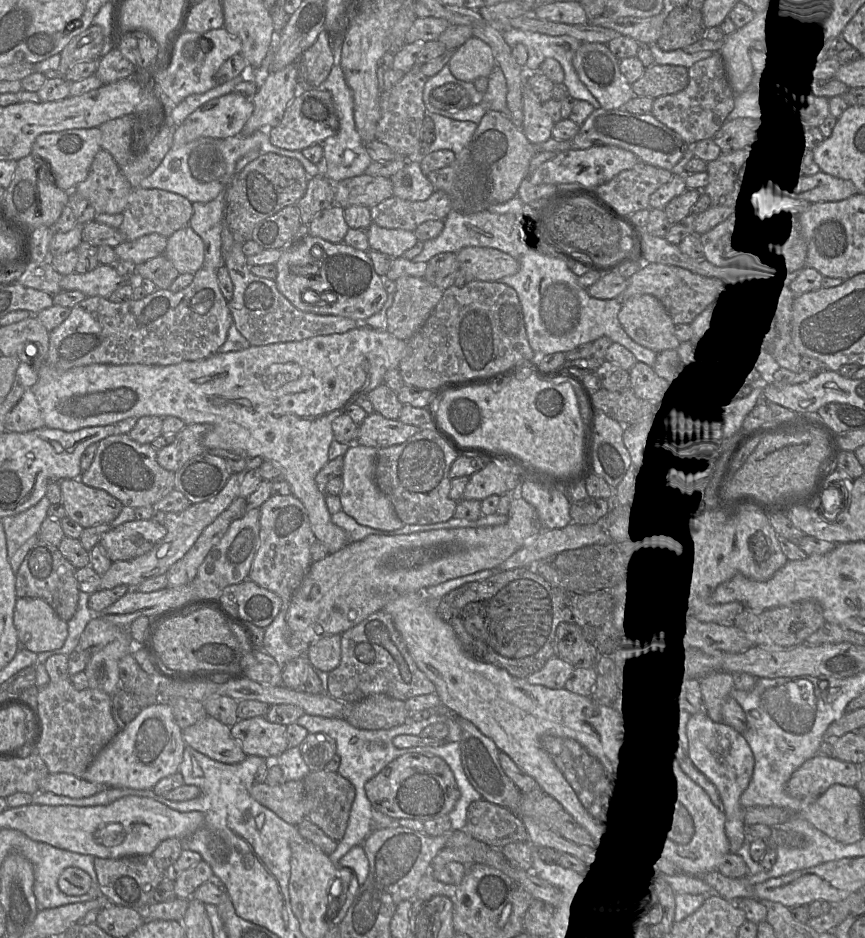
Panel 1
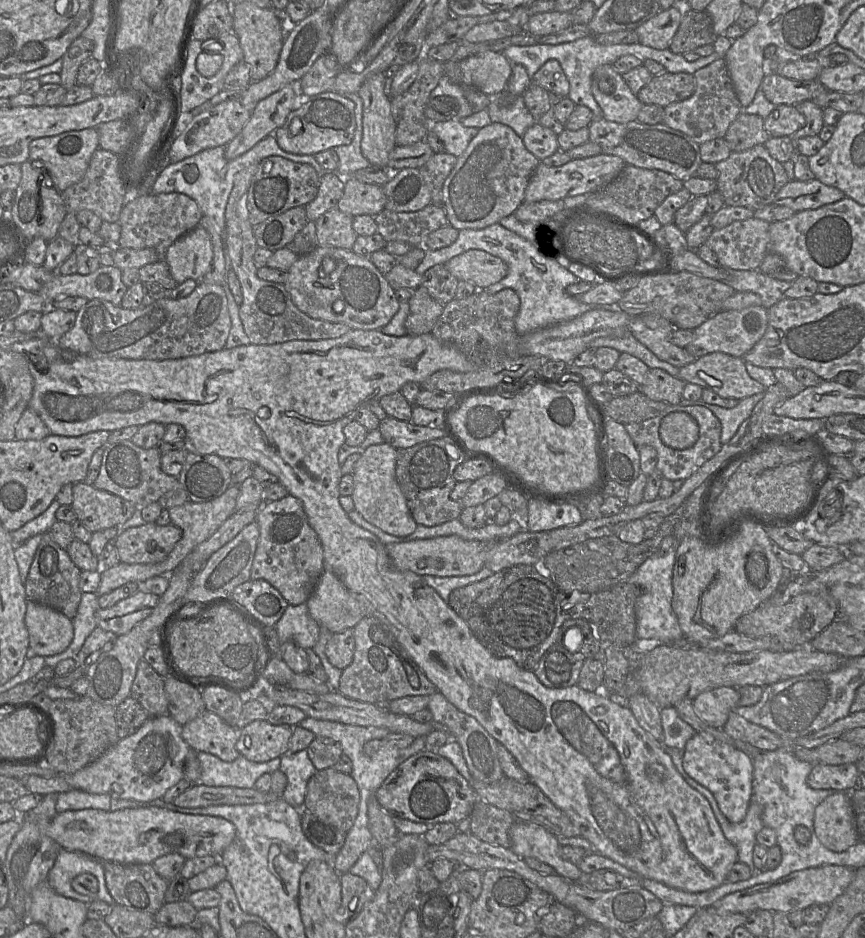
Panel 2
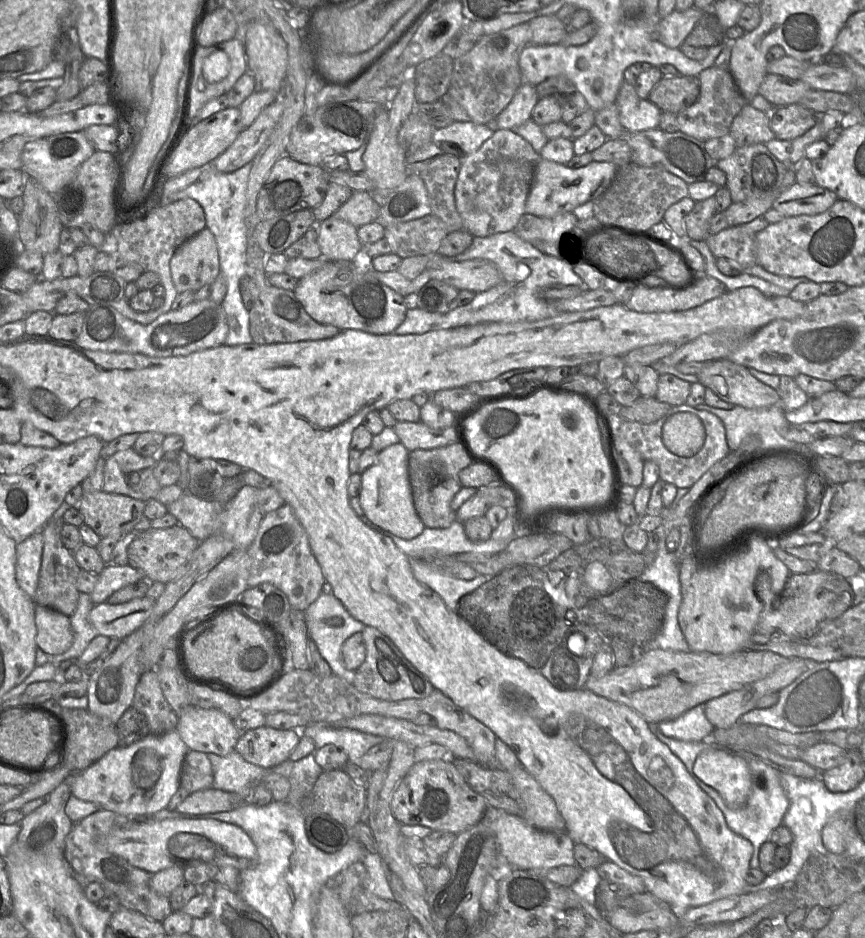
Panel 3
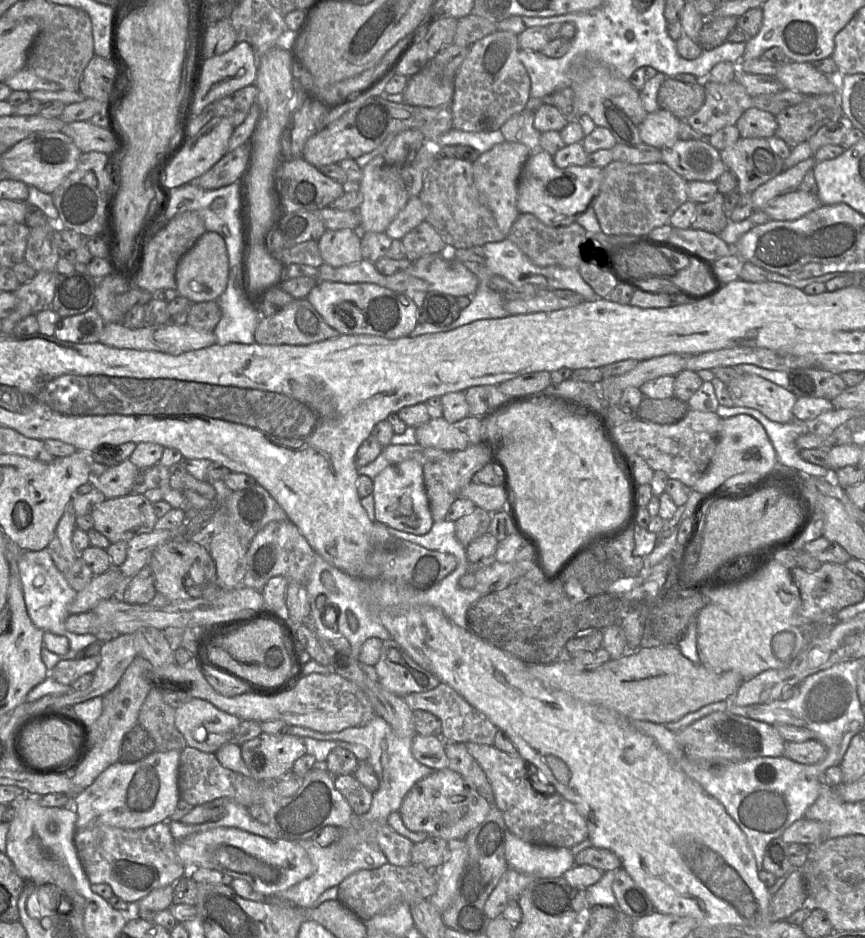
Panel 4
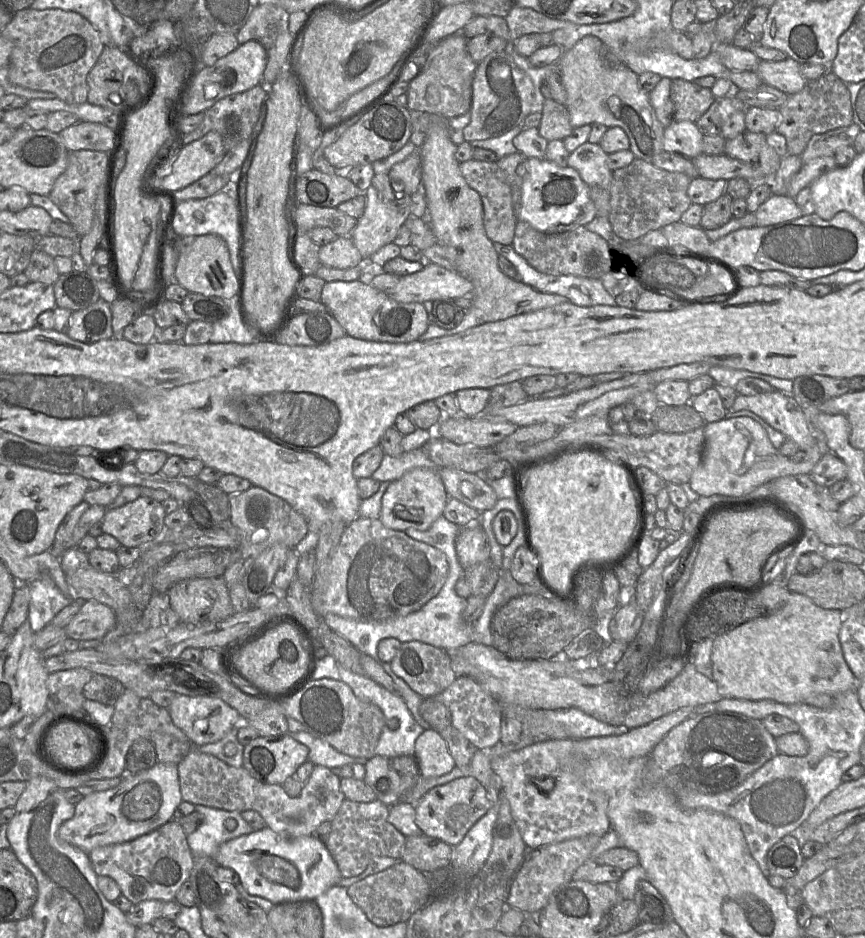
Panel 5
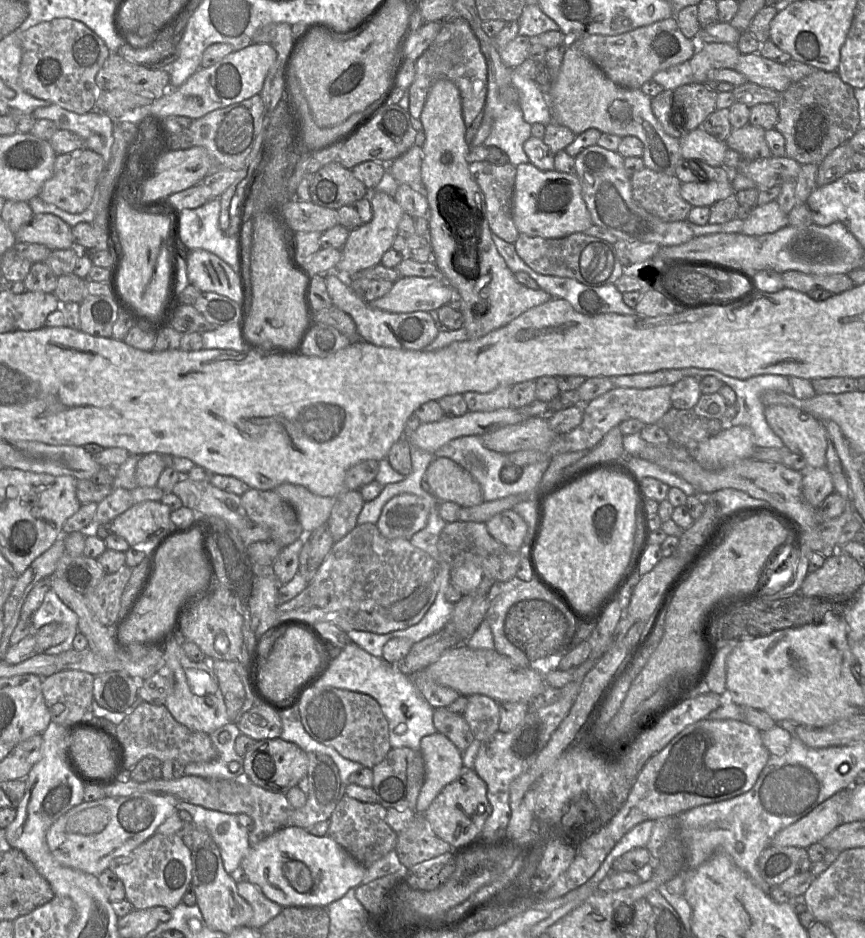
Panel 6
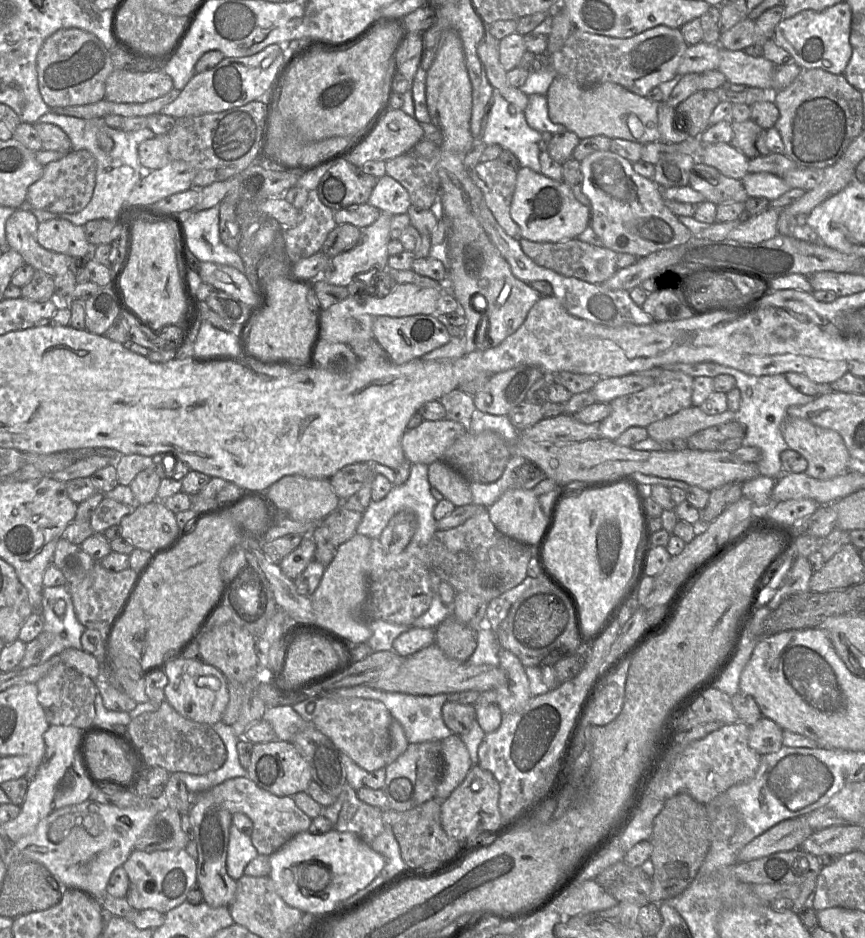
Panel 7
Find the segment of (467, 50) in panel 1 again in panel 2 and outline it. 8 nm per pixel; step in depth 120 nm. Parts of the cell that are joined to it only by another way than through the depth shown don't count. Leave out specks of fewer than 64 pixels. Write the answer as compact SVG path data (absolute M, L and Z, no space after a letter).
M486 50L463 59L460 62L460 68L465 85L474 86L487 95L498 95L506 90L512 75L513 64L503 52Z

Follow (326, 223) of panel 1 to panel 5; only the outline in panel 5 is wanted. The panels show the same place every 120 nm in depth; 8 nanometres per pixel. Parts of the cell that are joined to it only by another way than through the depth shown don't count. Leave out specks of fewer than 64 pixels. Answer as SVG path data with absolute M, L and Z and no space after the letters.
M338 236L334 241L320 246L318 257L321 265L335 269L353 268L362 262L362 256L350 236Z

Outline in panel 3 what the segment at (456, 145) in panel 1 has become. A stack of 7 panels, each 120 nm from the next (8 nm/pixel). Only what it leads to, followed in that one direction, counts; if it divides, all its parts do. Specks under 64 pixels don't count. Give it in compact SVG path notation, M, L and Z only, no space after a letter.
M471 121L456 122L433 130L432 141L454 142L461 148L464 155L471 154L493 135L493 130L486 125L477 125Z

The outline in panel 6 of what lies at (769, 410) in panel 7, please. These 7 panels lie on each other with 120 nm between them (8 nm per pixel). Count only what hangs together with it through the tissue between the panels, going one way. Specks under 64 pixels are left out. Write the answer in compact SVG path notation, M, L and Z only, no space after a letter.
M690 368L690 375L701 379L705 376L714 376L721 380L724 385L731 387L737 396L737 404L739 411L737 415L730 421L726 421L730 426L747 426L751 429L754 437L754 444L756 447L776 448L781 449L784 447L784 443L779 436L777 436L773 430L769 427L765 415L764 404L761 401L761 395L766 390L778 390L789 395L794 394L794 389L789 378L781 375L758 375L748 379L737 379L731 376L725 375L717 370L712 369L700 369Z

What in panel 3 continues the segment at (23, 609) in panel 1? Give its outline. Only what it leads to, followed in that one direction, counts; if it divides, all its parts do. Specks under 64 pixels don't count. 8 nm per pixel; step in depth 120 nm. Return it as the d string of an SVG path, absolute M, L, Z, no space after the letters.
M36 605L35 623L36 643L45 653L62 654L72 646L74 632L69 616L51 608Z

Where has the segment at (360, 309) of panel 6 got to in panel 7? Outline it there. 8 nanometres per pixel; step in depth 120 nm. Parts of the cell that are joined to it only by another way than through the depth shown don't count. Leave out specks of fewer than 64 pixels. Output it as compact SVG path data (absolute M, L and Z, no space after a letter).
M419 314L402 318L378 316L373 322L372 331L373 338L388 354L390 360L397 365L420 359L423 355L447 344L452 338L435 315Z

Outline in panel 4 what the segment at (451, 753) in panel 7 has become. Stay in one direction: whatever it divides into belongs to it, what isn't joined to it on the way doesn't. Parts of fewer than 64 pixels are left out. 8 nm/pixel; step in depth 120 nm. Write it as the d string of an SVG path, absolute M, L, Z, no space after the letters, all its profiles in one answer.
M416 734L412 740L411 750L419 763L433 770L441 770L448 767L445 743L441 737Z

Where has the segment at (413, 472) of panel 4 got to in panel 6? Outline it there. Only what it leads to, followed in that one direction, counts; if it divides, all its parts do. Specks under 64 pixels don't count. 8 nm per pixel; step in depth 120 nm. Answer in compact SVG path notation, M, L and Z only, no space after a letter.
M428 491L430 496L417 496L403 493L391 498L382 509L377 527L388 539L411 537L422 530L428 522L431 508L438 505L437 498Z

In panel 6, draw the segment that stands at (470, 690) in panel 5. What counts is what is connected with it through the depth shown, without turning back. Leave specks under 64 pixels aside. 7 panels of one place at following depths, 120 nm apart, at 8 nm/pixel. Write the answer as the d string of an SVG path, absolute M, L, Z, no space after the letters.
M473 694L468 701L462 716L468 723L474 739L486 741L499 730L500 705L485 695Z

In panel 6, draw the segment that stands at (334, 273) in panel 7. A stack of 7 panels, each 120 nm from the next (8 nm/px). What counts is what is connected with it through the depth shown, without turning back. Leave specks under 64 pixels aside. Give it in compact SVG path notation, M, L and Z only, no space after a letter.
M368 191L373 216L370 222L350 230L349 236L342 247L342 255L333 272L348 277L358 271L380 264L383 254L391 249L392 242L397 235L398 223L404 211L394 197L381 191Z

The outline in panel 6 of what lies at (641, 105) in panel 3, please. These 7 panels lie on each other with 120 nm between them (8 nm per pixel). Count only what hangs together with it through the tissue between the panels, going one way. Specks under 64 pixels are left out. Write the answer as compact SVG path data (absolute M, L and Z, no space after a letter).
M701 127L685 133L680 139L680 144L684 159L699 160L715 167L723 166L728 146Z

